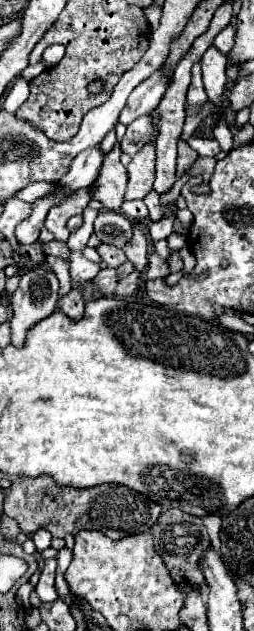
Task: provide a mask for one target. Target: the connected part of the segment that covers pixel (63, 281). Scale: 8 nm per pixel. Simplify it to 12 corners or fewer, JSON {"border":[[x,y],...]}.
{"border":[[47,256],[46,263],[59,280],[59,297],[72,289],[68,261]]}

